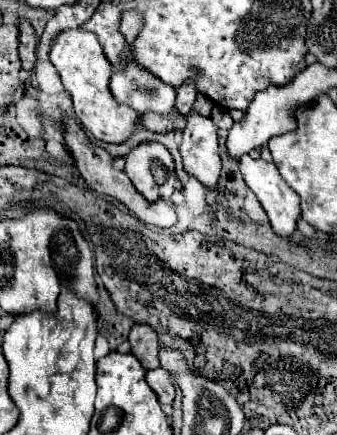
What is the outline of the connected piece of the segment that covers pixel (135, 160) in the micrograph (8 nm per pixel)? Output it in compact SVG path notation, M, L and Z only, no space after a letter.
M143 142L143 144L139 144L127 156L127 166L125 166L125 174L133 182L135 190L145 196L147 202L155 202L155 200L165 198L163 196L165 190L155 184L155 178L151 174L151 162L153 160L159 160L161 164L165 164L167 172L173 178L173 158L167 152L167 148L163 144L159 144L159 142Z

